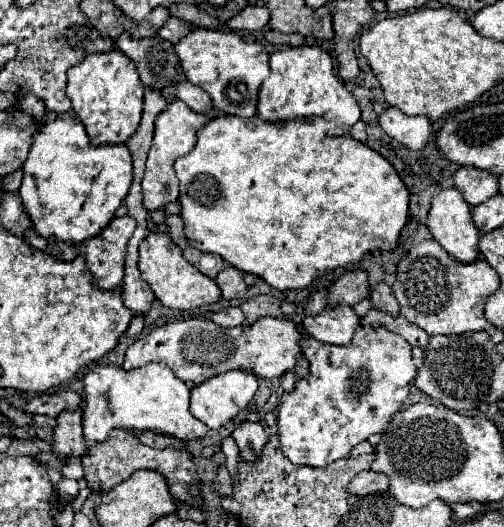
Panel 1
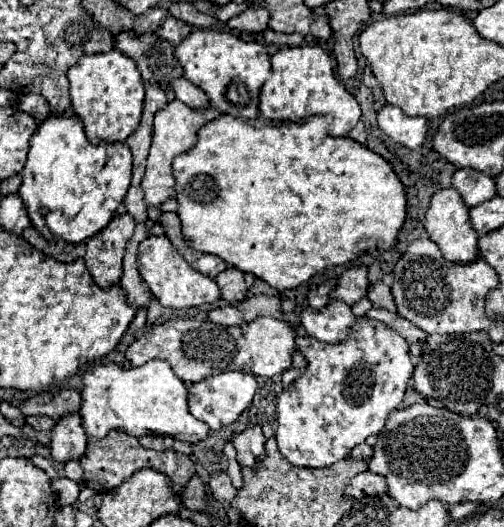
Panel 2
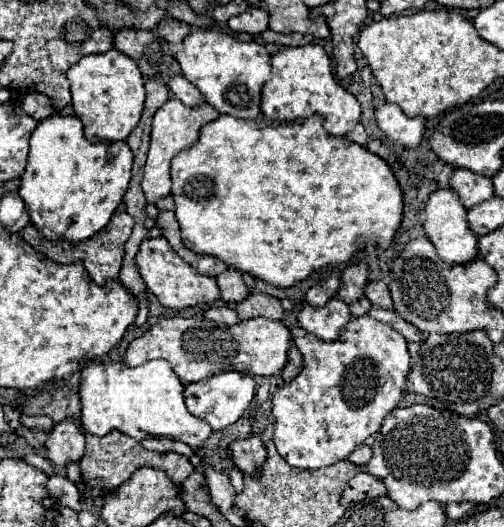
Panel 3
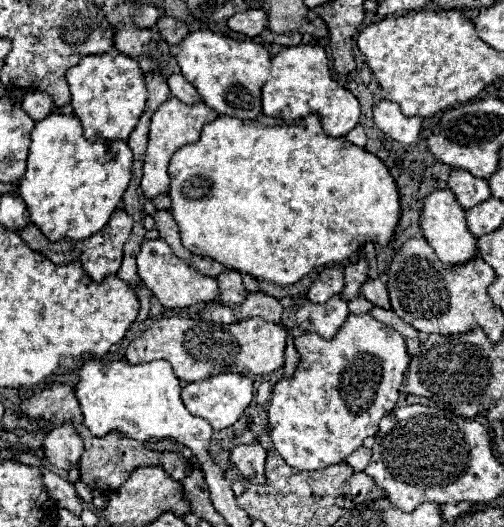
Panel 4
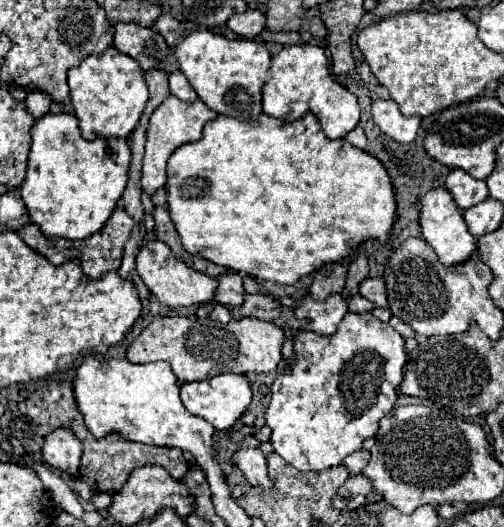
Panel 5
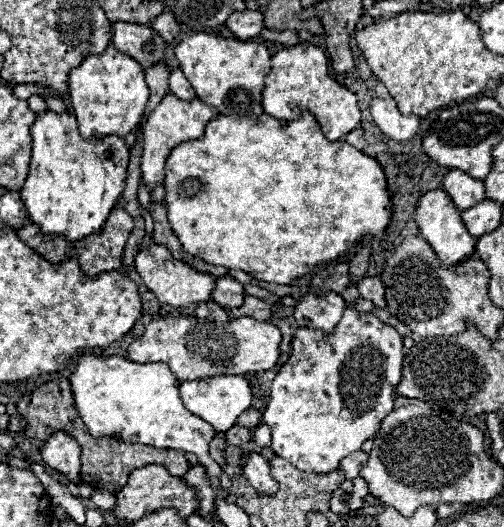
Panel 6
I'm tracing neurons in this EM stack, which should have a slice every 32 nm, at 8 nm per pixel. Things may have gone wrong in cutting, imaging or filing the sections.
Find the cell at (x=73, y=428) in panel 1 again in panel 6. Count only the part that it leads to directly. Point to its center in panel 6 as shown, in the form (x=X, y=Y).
(x=61, y=453)

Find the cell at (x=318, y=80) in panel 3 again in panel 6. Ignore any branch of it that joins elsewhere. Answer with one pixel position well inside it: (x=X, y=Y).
(x=300, y=80)

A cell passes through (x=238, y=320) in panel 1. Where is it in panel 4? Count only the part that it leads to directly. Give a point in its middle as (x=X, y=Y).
(x=217, y=313)

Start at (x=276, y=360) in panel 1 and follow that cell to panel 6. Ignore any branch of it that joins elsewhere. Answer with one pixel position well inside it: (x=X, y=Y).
(x=194, y=349)

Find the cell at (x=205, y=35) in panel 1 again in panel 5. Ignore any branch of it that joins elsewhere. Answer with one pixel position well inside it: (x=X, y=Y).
(x=228, y=75)

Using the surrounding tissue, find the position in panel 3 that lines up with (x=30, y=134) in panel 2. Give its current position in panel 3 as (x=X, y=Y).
(x=30, y=134)

